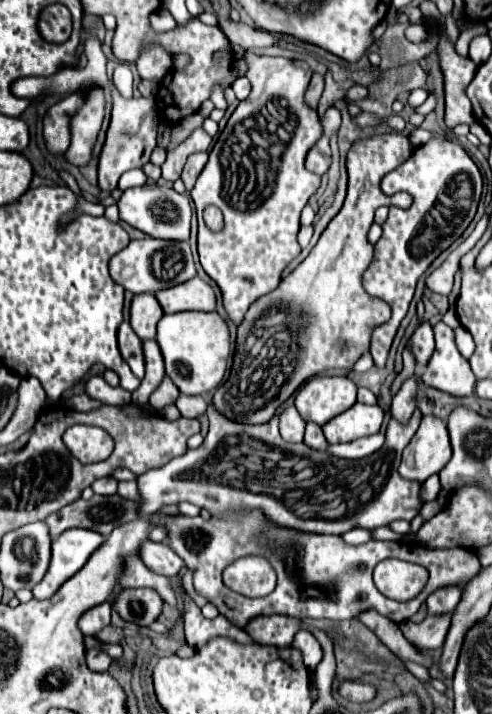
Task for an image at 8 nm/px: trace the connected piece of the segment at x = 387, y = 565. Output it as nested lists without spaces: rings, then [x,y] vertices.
[[[386,559],[374,569],[376,587],[390,599],[406,601],[422,591],[428,579],[428,571],[414,563],[404,563],[398,559]]]

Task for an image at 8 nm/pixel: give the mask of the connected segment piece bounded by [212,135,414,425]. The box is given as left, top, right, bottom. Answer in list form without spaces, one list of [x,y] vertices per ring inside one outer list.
[[[376,135],[376,137],[372,137],[372,139],[366,139],[366,141],[358,141],[358,143],[354,143],[354,147],[350,149],[350,153],[348,153],[348,161],[346,161],[346,167],[348,167],[348,195],[346,195],[346,201],[344,201],[344,207],[340,209],[340,213],[330,221],[330,225],[324,229],[324,233],[320,235],[320,239],[318,239],[318,243],[316,243],[316,247],[310,251],[310,255],[288,275],[288,277],[284,277],[282,281],[280,281],[280,285],[272,291],[272,293],[268,293],[268,295],[264,295],[264,297],[260,297],[258,301],[254,301],[252,305],[250,305],[250,309],[248,309],[248,313],[246,313],[246,317],[244,317],[244,321],[238,325],[238,337],[236,337],[236,353],[234,353],[234,365],[232,365],[232,369],[230,369],[230,377],[228,377],[228,381],[222,385],[222,387],[218,387],[216,389],[216,393],[214,393],[214,407],[222,413],[222,415],[226,415],[226,417],[230,417],[232,421],[242,421],[242,423],[250,423],[250,425],[258,425],[258,423],[266,423],[266,421],[270,421],[272,419],[272,415],[276,413],[276,409],[306,381],[306,379],[310,379],[310,377],[314,377],[314,375],[318,375],[318,373],[322,373],[322,371],[326,371],[326,369],[334,369],[334,367],[342,367],[342,369],[352,369],[352,365],[358,361],[358,357],[360,355],[364,355],[366,351],[368,351],[368,329],[374,329],[374,327],[378,327],[378,325],[382,325],[382,323],[386,323],[388,319],[390,319],[390,315],[392,315],[392,309],[390,309],[390,305],[386,303],[386,301],[382,301],[382,299],[374,299],[374,297],[368,297],[366,293],[364,293],[364,289],[362,289],[362,273],[364,273],[364,269],[366,269],[366,265],[370,265],[370,257],[374,255],[374,247],[368,243],[368,239],[366,239],[366,235],[368,235],[368,229],[370,229],[370,225],[372,225],[372,221],[374,221],[374,211],[378,209],[378,207],[382,207],[382,205],[390,205],[395,202],[395,206],[406,209],[410,207],[412,204],[412,197],[406,192],[398,192],[392,196],[387,196],[382,193],[382,189],[380,189],[380,181],[382,181],[382,177],[386,175],[386,173],[390,173],[392,169],[396,169],[396,167],[400,167],[402,165],[402,161],[406,161],[410,155],[412,155],[412,151],[414,151],[414,147],[412,147],[412,143],[410,143],[410,139],[408,137],[404,137],[404,135]]]

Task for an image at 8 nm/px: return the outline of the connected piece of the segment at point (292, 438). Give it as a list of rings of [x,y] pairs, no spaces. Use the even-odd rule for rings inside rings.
[[[288,403],[282,413],[280,413],[280,435],[284,441],[290,443],[302,443],[302,433],[304,433],[306,421],[300,417],[296,407]]]

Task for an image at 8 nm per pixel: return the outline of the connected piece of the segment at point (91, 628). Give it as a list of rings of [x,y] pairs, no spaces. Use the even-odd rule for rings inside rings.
[[[104,601],[102,605],[96,605],[96,607],[92,607],[92,609],[88,609],[88,611],[80,617],[80,621],[78,621],[80,631],[86,633],[86,635],[94,635],[94,633],[100,631],[102,627],[110,625],[110,611],[112,611],[112,607],[110,607],[108,601]]]

